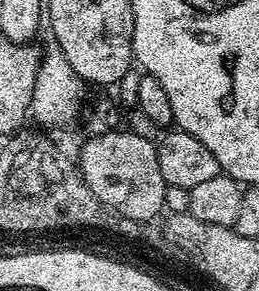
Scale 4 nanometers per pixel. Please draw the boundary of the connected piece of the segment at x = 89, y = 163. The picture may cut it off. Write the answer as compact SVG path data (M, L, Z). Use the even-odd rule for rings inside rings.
M111 129L91 136L83 149L78 169L80 177L84 179L83 184L87 192L94 196L106 207L116 211L119 218L132 220L134 223L147 224L165 210L166 182L160 171L157 146L151 139L148 140L138 133L130 131L117 131Z

